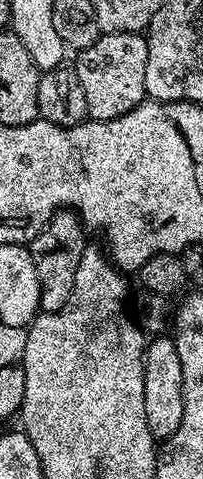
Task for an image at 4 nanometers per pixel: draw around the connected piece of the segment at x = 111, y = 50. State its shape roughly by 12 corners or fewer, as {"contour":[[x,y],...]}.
{"contour":[[105,33],[73,62],[87,116],[112,121],[147,97],[146,36]]}

